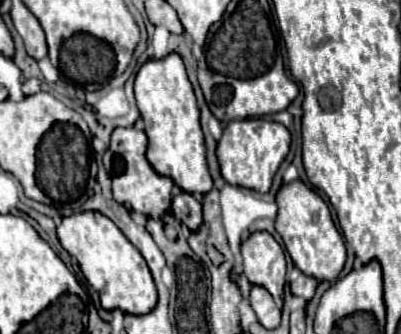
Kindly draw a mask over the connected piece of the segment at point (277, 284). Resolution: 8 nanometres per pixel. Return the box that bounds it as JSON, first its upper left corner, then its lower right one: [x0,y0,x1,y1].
[242,232,286,304]

